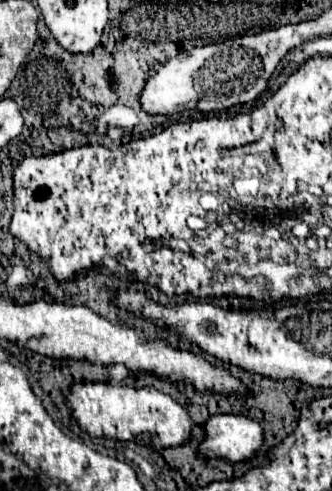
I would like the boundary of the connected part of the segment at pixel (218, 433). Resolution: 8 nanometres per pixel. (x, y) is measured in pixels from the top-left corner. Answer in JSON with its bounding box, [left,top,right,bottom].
[197,415,263,463]

